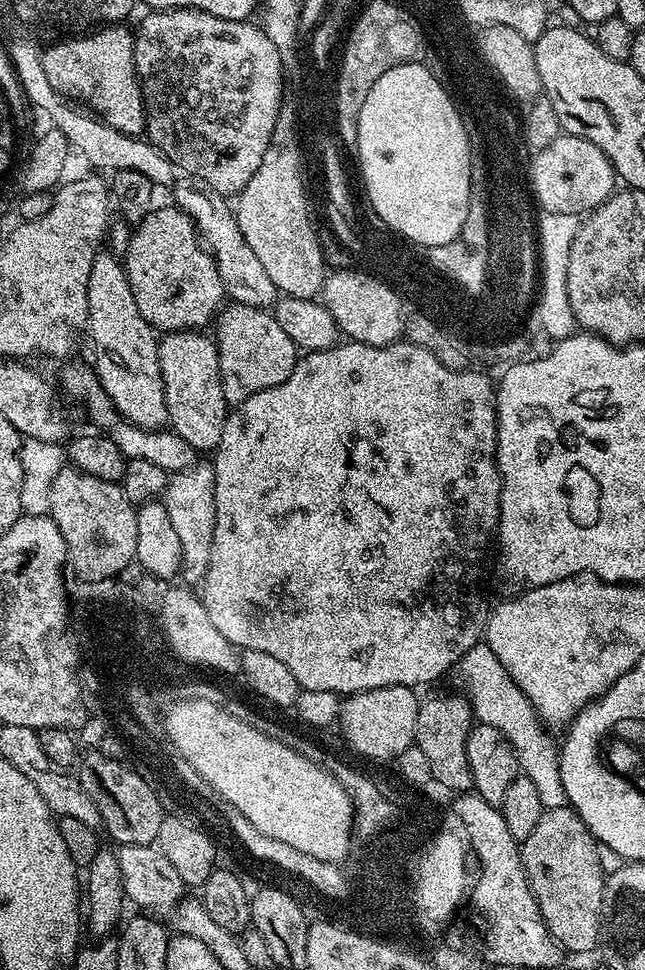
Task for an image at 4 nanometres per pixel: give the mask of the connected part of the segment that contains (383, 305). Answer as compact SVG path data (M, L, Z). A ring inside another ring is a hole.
M364 270L358 272L332 272L324 277L322 303L334 318L337 329L344 332L349 341L366 346L386 346L397 343L396 327L399 307L396 299L386 287L381 287L377 279L368 278Z

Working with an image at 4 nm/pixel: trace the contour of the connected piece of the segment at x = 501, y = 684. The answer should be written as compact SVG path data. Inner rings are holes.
M481 642L470 650L456 663L454 676L460 679L463 695L472 706L472 715L486 726L494 726L494 730L502 730L504 737L510 742L516 760L520 763L520 772L534 782L538 789L538 798L542 798L544 808L563 808L568 799L560 777L560 753L548 734L549 729L536 712L536 707L526 698L526 694L510 678L506 666L498 662L498 654L490 650L487 642Z

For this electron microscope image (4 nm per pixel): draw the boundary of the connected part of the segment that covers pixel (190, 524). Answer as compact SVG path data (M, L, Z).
M193 462L179 472L167 477L167 484L162 493L162 503L174 531L178 533L178 542L182 546L182 562L180 572L184 576L183 583L196 586L201 583L210 566L210 550L214 544L214 486L216 485L216 469L211 463Z

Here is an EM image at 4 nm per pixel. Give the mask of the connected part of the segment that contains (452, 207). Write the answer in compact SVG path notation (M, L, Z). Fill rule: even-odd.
M406 63L402 66L394 66L390 70L386 70L386 74L382 74L382 78L378 78L378 82L374 82L374 86L370 86L370 94L366 94L366 102L362 102L362 110L358 114L358 172L362 177L362 187L366 193L366 200L374 203L385 219L396 228L400 228L400 233L408 236L416 236L420 242L439 246L461 239L463 223L466 221L467 203L469 201L469 193L466 189L466 150L464 148L464 136L458 130L456 116L450 115L451 110L452 108L448 108L446 90L439 84L438 78L426 66Z

